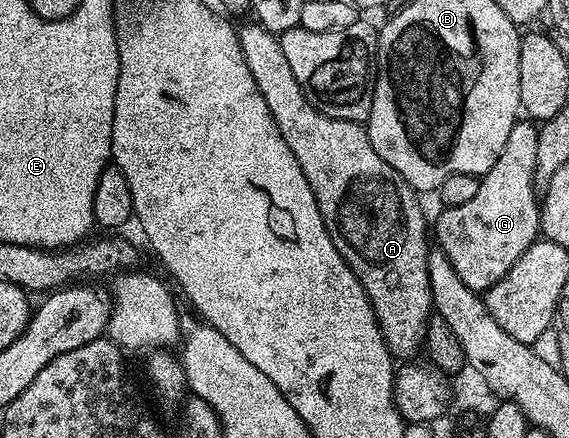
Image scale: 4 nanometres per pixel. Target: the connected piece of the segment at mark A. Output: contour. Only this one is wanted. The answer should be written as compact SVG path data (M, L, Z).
M257 21L241 26L239 32L242 57L246 57L246 65L258 85L258 93L266 97L270 117L274 117L286 145L290 145L290 153L298 157L298 165L302 165L302 173L306 173L306 181L310 181L310 189L314 189L314 201L318 201L326 233L330 233L334 249L342 253L346 265L354 277L358 277L362 289L367 293L389 351L396 357L415 356L412 354L425 346L428 320L433 314L428 276L430 223L424 220L424 211L416 200L419 199L417 192L393 167L386 165L378 153L374 153L374 145L370 145L365 124L330 117L309 101L294 73L290 73L290 65L275 34Z

